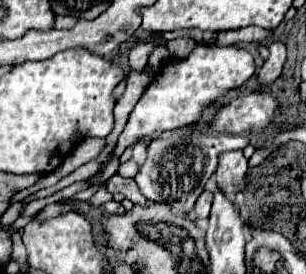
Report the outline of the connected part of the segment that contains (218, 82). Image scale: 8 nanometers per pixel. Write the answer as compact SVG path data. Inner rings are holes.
M199 45L187 59L181 59L181 61L171 59L169 63L163 65L163 69L159 69L159 73L147 85L143 97L133 107L133 111L129 115L129 121L127 121L125 129L121 131L113 153L109 155L109 159L105 163L101 163L99 171L93 177L83 179L83 181L75 181L73 185L69 185L69 187L65 187L65 189L49 197L30 201L22 210L20 216L32 216L51 203L71 199L75 193L89 189L93 185L93 179L103 175L103 171L105 171L105 167L111 159L119 159L129 145L135 145L143 137L153 137L157 133L171 131L171 129L185 127L185 125L191 125L191 123L199 121L203 107L207 107L213 99L217 99L221 95L221 91L243 85L254 74L255 69L254 58L249 55L249 51L239 45L231 45L231 47Z

